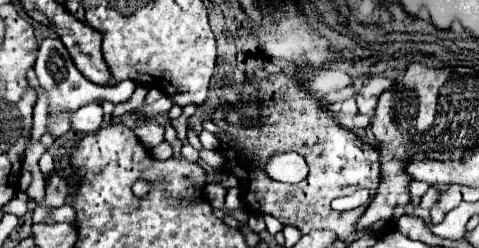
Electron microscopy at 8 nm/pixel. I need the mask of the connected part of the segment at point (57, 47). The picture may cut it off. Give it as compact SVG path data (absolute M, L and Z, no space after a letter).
M45 38L37 50L37 60L35 60L35 74L39 78L39 84L49 92L49 110L75 110L79 106L85 106L89 102L97 100L109 100L113 104L127 102L131 92L133 92L133 80L123 80L117 86L97 86L91 84L73 64L65 44L59 38Z

